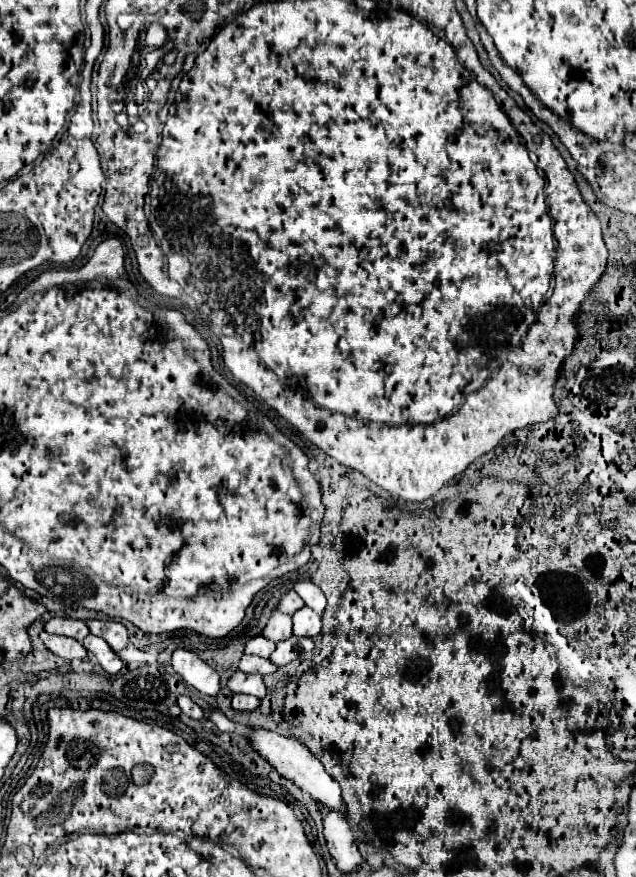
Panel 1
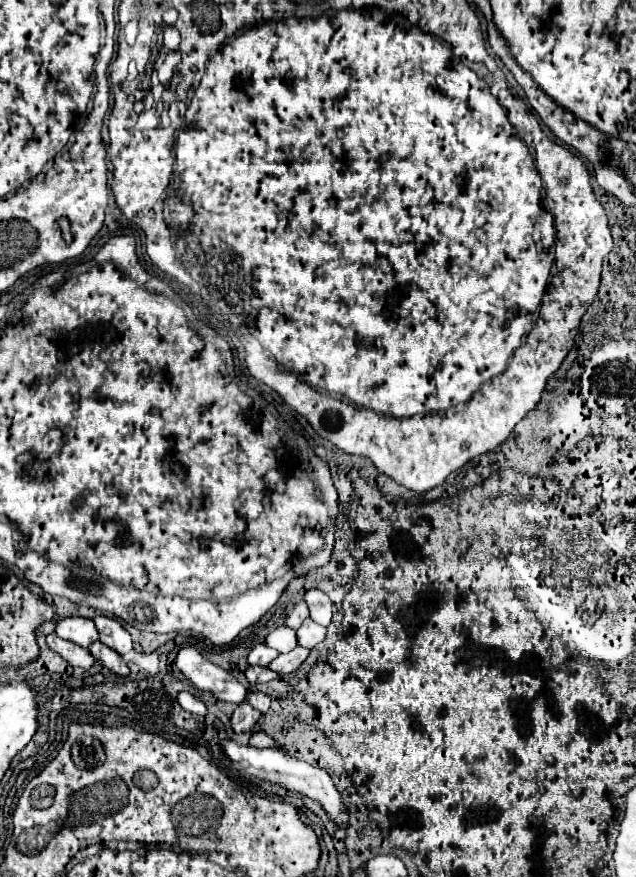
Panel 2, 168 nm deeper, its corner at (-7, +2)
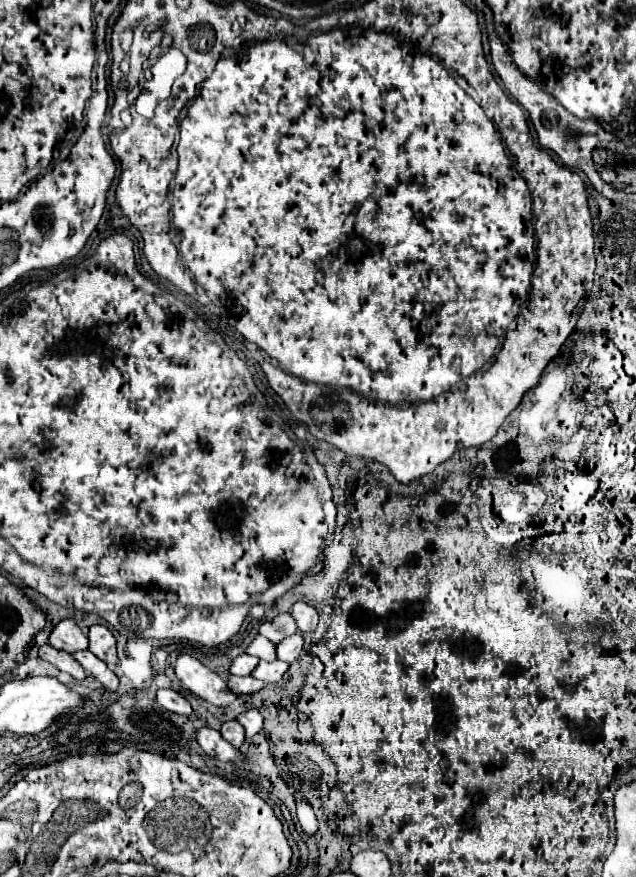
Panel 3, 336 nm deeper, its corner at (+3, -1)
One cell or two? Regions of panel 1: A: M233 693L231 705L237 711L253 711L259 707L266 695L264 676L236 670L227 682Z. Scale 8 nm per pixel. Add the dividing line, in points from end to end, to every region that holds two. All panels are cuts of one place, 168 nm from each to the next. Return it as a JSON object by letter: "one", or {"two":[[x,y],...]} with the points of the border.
{"A":{"two":[[233,694],[236,692],[248,693],[260,700]]}}

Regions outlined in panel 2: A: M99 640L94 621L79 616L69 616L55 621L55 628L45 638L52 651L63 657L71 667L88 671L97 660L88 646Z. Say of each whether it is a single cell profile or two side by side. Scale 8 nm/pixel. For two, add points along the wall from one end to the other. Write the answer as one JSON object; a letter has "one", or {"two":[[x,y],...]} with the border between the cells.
{"A":{"two":[[52,632],[63,639],[87,648]]}}

